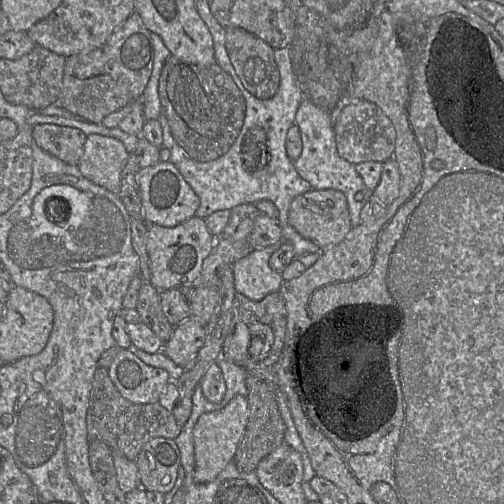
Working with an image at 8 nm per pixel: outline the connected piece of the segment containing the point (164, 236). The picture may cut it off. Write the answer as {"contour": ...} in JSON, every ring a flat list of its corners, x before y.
{"contour":[[196,215,174,227,148,225,150,283,159,291,177,288,182,284,197,283,203,261,211,253,215,241,216,237,209,232,205,220]]}

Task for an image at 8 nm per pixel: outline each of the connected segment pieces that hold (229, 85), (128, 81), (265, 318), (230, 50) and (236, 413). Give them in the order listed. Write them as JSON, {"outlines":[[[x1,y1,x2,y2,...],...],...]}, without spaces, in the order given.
{"outlines":[[[170,56,160,75,158,94,161,112,167,118,173,138,193,160,209,162,218,159,229,151,239,136,246,115,246,101,230,74,217,62,201,66]],[[134,11,101,47,66,58,57,104,85,118,85,122,101,124,109,114,141,99,154,62,150,34,140,15]],[[236,292,233,301,234,323,266,324,274,334,274,343,263,360,264,364,276,367,285,343,287,309,281,293,273,292,260,301,253,301]],[[239,27,226,28,226,51,244,87,261,100,272,98,278,91,280,73,274,49,261,38]],[[236,395,223,408,202,414,194,428,194,481,208,483,233,461,237,447,244,435,248,422,249,406,246,396]]]}

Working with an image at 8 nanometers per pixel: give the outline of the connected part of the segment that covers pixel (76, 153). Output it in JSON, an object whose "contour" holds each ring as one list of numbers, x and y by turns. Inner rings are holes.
{"contour":[[55,124,33,126,34,142,45,152,70,165,77,165,84,153,87,139,79,129]]}

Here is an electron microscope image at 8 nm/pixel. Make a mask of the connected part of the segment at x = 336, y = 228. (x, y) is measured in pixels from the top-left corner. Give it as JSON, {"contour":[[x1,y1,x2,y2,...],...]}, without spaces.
{"contour":[[312,189,294,198,288,220,297,233,315,243,321,250,342,242,353,228,347,199,341,191,334,189]]}

